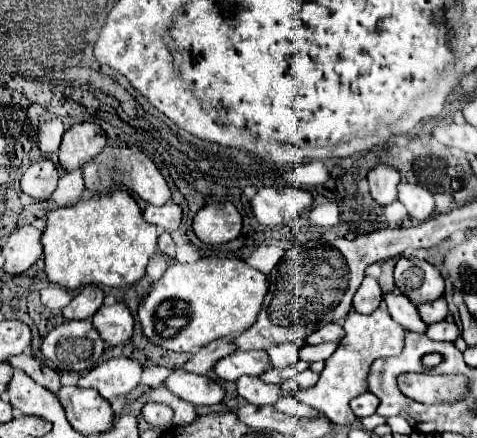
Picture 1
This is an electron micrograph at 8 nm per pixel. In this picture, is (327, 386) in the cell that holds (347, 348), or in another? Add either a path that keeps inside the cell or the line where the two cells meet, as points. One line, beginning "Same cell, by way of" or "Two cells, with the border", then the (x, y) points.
Same cell, by way of (338, 366)

